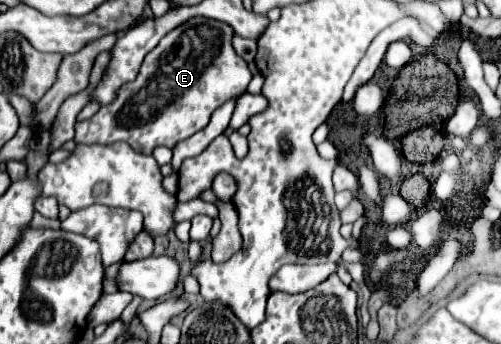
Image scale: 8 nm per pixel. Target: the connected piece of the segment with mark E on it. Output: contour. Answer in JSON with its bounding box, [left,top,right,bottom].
[75,18,251,154]

